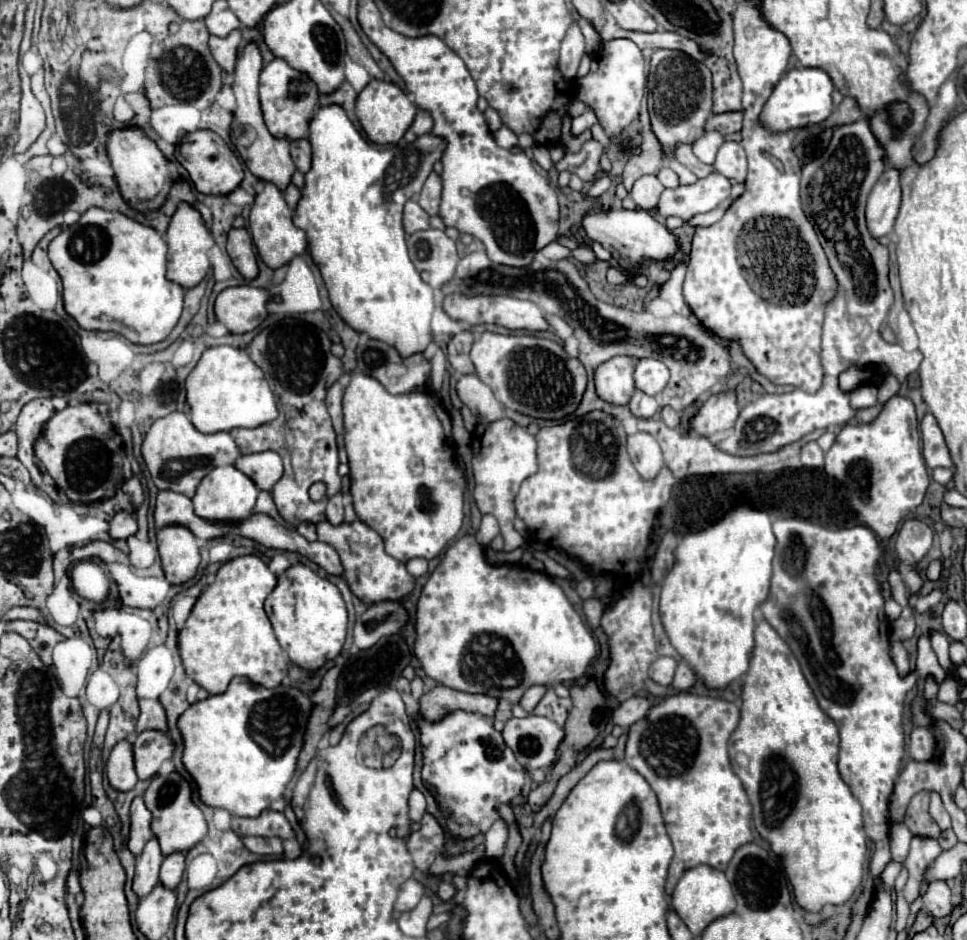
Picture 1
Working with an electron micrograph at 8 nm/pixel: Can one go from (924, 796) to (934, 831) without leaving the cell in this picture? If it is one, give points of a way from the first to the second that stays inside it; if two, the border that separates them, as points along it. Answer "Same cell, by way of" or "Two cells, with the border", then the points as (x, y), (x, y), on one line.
Same cell, by way of (926, 825)

